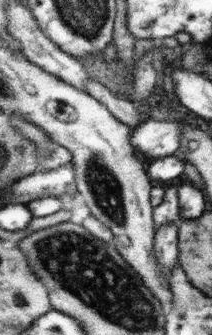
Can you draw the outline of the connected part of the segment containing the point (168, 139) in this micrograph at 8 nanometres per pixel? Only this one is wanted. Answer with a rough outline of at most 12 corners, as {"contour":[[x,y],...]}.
{"contour":[[147,119],[129,142],[150,159],[179,152],[185,121]]}

